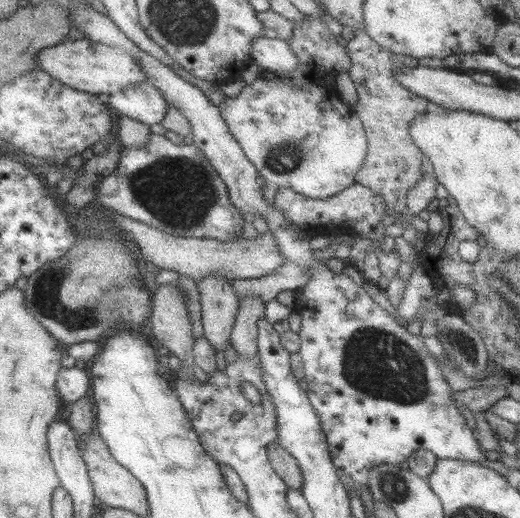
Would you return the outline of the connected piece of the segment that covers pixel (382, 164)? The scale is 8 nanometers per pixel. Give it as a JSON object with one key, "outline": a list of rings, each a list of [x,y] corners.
{"outline":[[[357,30],[352,34],[345,46],[350,58],[348,75],[357,91],[357,102],[352,107],[363,125],[367,141],[366,157],[354,176],[354,182],[376,192],[388,213],[406,216],[407,191],[421,178],[424,158],[408,135],[408,126],[413,118],[427,110],[429,101],[401,87],[395,81],[394,72],[401,67],[417,65],[417,60],[381,48],[364,31]]]}

